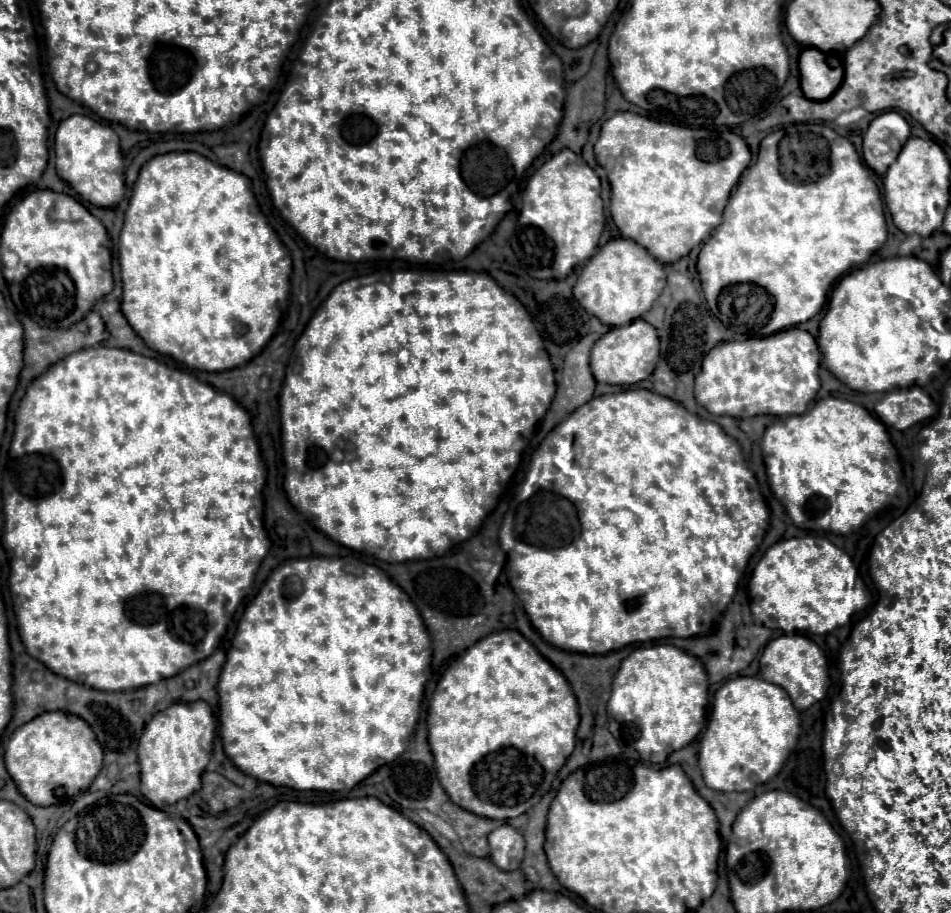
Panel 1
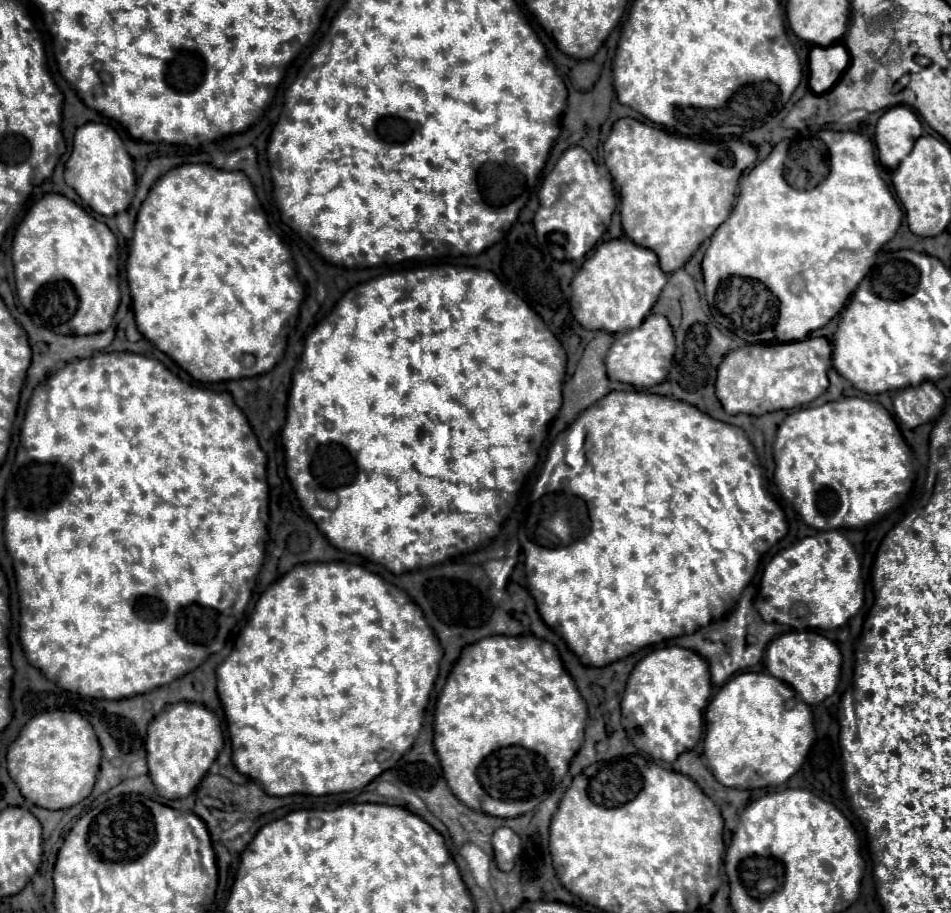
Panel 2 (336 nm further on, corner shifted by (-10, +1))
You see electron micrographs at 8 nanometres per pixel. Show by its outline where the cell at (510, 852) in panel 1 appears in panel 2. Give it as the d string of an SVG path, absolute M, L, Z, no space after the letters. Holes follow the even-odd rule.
M500 827L500 829L496 829L496 833L492 837L492 845L494 845L494 859L496 859L498 867L502 871L510 871L522 849L520 837L510 827Z

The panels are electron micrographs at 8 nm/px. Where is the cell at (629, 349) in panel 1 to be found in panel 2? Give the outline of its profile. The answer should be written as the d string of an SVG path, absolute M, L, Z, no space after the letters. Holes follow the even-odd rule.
M652 313L644 319L644 323L638 329L626 331L612 343L606 355L608 379L628 383L638 389L648 389L666 379L672 359L674 359L674 351L676 351L676 343L674 343L674 333L668 319L664 315Z

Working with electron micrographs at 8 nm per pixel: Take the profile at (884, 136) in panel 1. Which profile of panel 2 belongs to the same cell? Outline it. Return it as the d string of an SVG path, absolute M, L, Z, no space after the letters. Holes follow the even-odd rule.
M910 107L888 109L876 123L878 159L886 169L896 169L922 135L922 123Z

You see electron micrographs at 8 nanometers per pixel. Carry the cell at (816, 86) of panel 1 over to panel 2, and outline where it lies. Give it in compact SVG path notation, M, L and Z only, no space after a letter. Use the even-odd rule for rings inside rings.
M840 43L814 47L810 51L810 89L814 93L830 91L848 69L848 49Z

